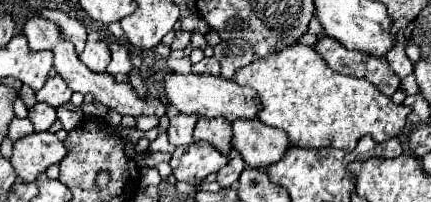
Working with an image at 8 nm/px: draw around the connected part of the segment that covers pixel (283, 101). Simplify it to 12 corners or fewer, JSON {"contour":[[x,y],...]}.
{"contour":[[307,45],[235,73],[291,145],[387,141],[409,109]]}

